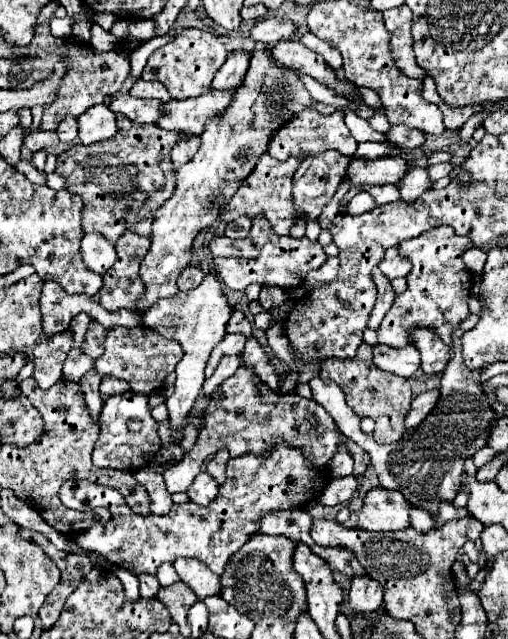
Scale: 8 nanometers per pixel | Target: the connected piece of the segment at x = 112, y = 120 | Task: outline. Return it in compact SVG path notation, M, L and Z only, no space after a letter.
M103 103L95 105L93 109L77 117L77 123L79 123L79 141L83 145L111 139L117 133L117 115Z

